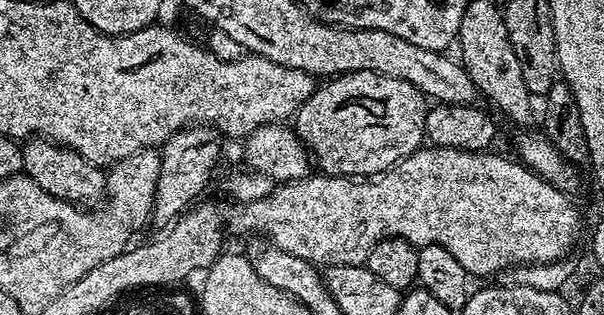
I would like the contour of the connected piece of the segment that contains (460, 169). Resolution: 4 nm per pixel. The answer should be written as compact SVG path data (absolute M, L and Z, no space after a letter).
M428 144L375 176L325 176L316 172L306 178L279 183L262 200L237 205L226 226L231 233L233 230L247 236L267 236L284 252L290 252L290 256L298 256L320 268L363 266L374 244L387 238L401 238L417 248L438 244L470 276L477 274L480 278L499 270L508 272L517 266L567 259L584 230L580 210L572 203L573 199L542 180L523 162L492 153Z

